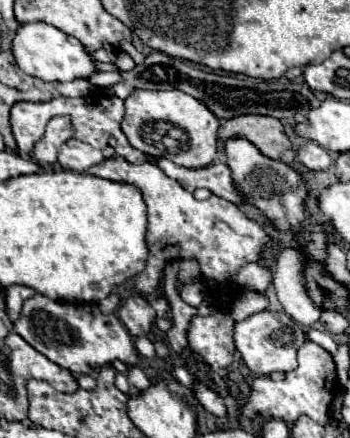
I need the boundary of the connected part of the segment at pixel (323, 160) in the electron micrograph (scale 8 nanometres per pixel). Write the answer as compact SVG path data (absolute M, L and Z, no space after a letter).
M306 142L298 148L298 160L310 168L310 170L326 170L332 164L332 158L328 154L328 150L324 150L320 144L316 142Z

